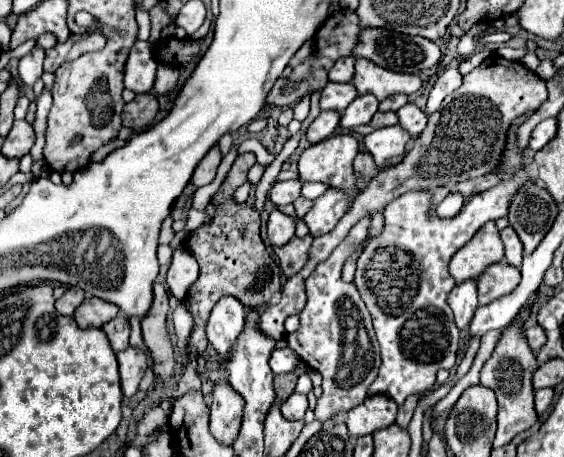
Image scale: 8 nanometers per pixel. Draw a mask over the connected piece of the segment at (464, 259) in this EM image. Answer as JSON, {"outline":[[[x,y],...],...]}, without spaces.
{"outline":[[[496,222],[484,224],[480,232],[464,246],[460,252],[456,252],[450,260],[450,272],[456,284],[478,278],[486,266],[500,262],[504,258],[504,246],[500,240],[500,230],[496,228]]]}

